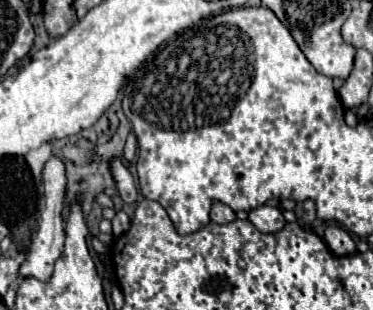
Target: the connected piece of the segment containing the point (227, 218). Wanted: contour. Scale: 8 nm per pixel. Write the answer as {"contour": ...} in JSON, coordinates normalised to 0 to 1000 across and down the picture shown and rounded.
{"contour":[[[576,655],[571,661],[571,674],[566,674],[566,713],[571,719],[619,719],[630,706],[635,700],[630,700],[630,687],[625,687],[619,668],[609,668],[598,655]]]}

